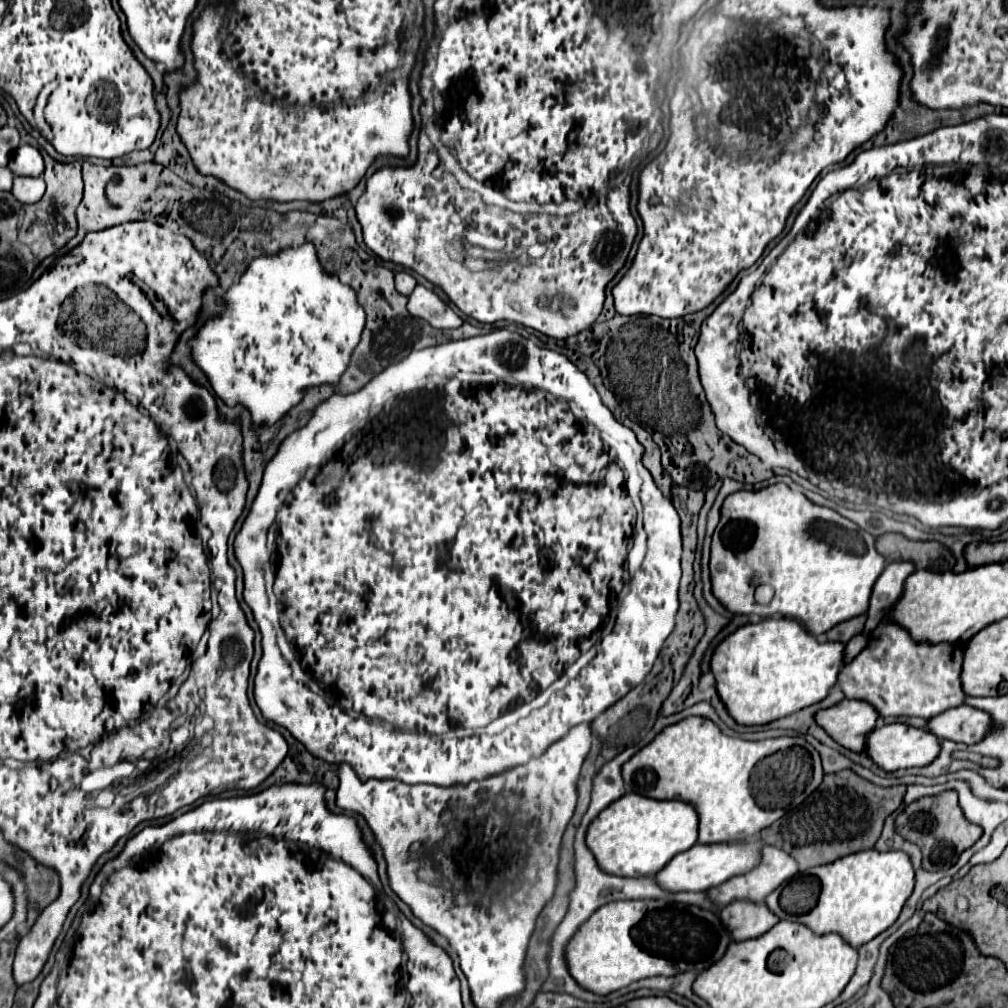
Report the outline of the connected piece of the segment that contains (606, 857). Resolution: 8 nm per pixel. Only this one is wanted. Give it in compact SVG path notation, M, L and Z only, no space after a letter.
M627 792L601 810L589 824L585 844L595 854L597 866L603 872L639 878L655 874L675 854L689 850L697 842L697 826L697 812L685 802L653 800Z

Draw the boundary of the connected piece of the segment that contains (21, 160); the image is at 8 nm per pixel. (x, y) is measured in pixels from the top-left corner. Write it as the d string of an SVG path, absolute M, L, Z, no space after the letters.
M21 144L9 162L9 170L15 176L33 176L33 178L41 176L45 170L43 156L39 154L37 148L33 148L29 144Z

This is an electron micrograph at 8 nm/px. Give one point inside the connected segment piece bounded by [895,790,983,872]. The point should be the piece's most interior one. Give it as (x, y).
(935, 823)

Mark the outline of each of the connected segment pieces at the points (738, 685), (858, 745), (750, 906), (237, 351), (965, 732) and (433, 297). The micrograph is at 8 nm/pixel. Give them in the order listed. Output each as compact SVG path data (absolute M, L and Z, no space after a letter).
M765 618L729 634L711 656L715 688L729 716L743 726L767 724L823 700L843 666L841 642L817 642L793 618Z
M841 700L839 704L819 710L815 722L843 748L853 752L865 750L865 738L875 728L877 712L861 700Z
M731 902L719 912L719 918L723 926L727 926L731 940L751 940L765 934L771 926L779 922L775 914L767 910L765 904L753 904L753 902Z
M305 242L303 246L291 250L283 250L275 256L259 256L255 258L249 268L245 270L245 274L239 278L239 282L235 282L223 296L223 302L225 302L225 308L221 312L219 318L215 320L209 320L201 330L199 334L192 340L192 357L196 364L201 366L201 370L209 376L211 380L211 386L215 390L215 394L229 406L235 406L235 404L243 404L249 408L251 416L253 416L253 422L257 426L261 424L275 424L279 418L283 418L283 414L287 414L287 410L291 406L295 406L301 398L303 398L303 390L309 388L309 386L317 386L317 384L325 384L325 382L331 382L335 384L339 380L339 376L343 374L343 370L347 368L347 362L351 358L351 350L359 344L359 338L361 338L361 332L363 332L363 326L365 326L365 312L359 304L355 304L355 292L349 288L349 286L343 286L337 278L333 278L331 274L327 274L323 268L321 268L321 262L315 254L315 246L311 246L311 242Z
M959 706L945 710L935 718L929 718L927 728L937 738L975 744L991 728L991 718L989 714L983 714L981 710L975 710L971 706Z
M419 284L411 292L407 308L413 316L427 320L431 326L441 330L459 328L463 324L463 320L433 290L427 290L425 286Z

